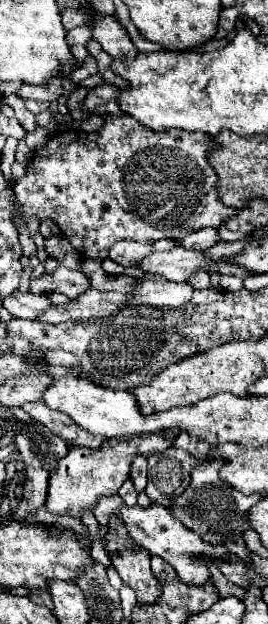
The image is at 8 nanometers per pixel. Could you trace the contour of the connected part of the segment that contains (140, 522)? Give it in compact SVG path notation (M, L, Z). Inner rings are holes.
M113 495L113 497L99 497L99 501L97 501L97 505L93 509L95 509L93 515L99 521L100 535L103 543L107 527L109 527L109 517L111 515L119 515L121 521L123 521L123 525L127 527L127 533L131 535L131 539L139 547L147 549L151 555L159 555L161 559L165 559L167 563L171 563L175 567L175 571L179 573L181 581L185 581L185 583L201 585L203 581L209 579L209 556L230 557L232 561L244 563L238 556L230 554L225 547L213 547L213 545L205 543L197 533L193 533L191 529L187 529L179 519L175 519L171 515L169 509L165 509L161 505L151 505L149 509L143 509L139 505L127 507L119 495ZM199 557L203 557L205 561L199 561Z

